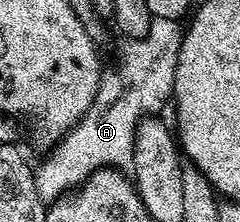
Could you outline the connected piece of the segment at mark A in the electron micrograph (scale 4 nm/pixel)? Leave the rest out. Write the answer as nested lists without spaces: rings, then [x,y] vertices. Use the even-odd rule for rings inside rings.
[[[151,18],[150,24],[148,25],[148,33],[144,33],[144,37],[139,39],[126,39],[123,42],[122,52],[118,55],[118,75],[114,75],[105,80],[99,86],[96,97],[92,101],[92,105],[86,110],[84,117],[78,122],[78,124],[73,127],[68,134],[62,136],[57,143],[54,144],[52,150],[49,152],[50,160],[47,163],[42,163],[39,167],[36,167],[34,171],[34,180],[36,181],[36,193],[41,197],[42,202],[49,205],[58,202],[63,195],[69,195],[71,191],[82,186],[82,182],[87,179],[93,171],[99,171],[102,167],[113,167],[119,171],[125,171],[127,173],[133,172],[134,170],[134,142],[136,141],[136,129],[138,124],[142,122],[143,119],[153,116],[158,113],[158,110],[162,106],[169,104],[171,102],[172,96],[174,94],[174,70],[178,64],[178,58],[180,57],[180,49],[182,48],[182,36],[184,34],[184,27],[179,20],[176,19],[156,19]]]

